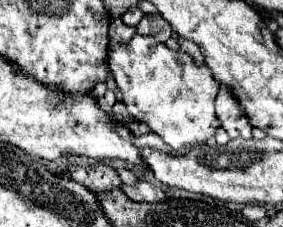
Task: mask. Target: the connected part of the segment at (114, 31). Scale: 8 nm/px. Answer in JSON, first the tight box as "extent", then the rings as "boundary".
{"extent":[109,17,135,43],"boundary":[[[121,17],[111,19],[111,23],[109,23],[109,39],[111,39],[111,43],[125,43],[133,35],[135,35],[135,27],[125,25],[121,21]]]}

